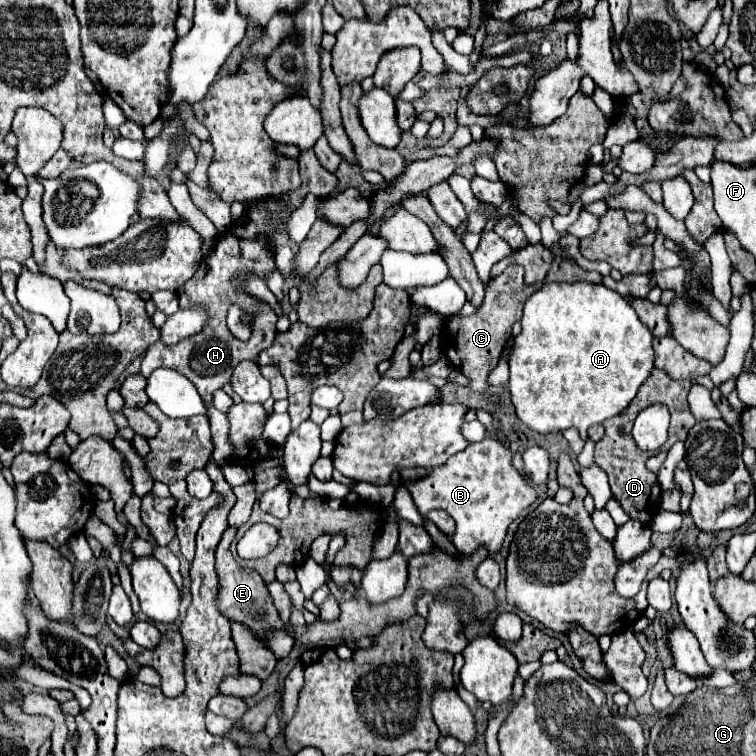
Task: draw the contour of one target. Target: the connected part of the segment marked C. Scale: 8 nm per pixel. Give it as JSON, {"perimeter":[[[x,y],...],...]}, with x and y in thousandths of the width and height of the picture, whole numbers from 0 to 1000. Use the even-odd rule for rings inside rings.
{"perimeter":[[[679,349],[671,352],[671,357],[652,368],[644,386],[639,405],[628,413],[628,418],[597,418],[589,426],[586,434],[586,458],[589,458],[589,471],[591,476],[607,487],[618,500],[623,500],[623,516],[626,519],[647,519],[644,508],[644,495],[657,484],[668,450],[676,442],[679,426],[689,423],[692,418],[692,402],[694,397],[710,386],[713,376],[694,376],[692,370],[692,354]],[[599,447],[599,452],[597,452]]]}

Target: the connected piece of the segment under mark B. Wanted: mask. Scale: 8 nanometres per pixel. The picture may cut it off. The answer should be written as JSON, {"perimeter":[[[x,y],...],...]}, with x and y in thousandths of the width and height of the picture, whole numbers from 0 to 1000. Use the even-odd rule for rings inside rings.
{"perimeter":[[[652,579],[620,587],[620,593],[597,603],[583,619],[541,640],[541,651],[557,680],[589,675],[602,688],[597,717],[612,733],[626,733],[636,722],[647,733],[660,730],[673,693],[710,661],[710,651],[700,635],[676,616],[676,595],[665,593]]]}

